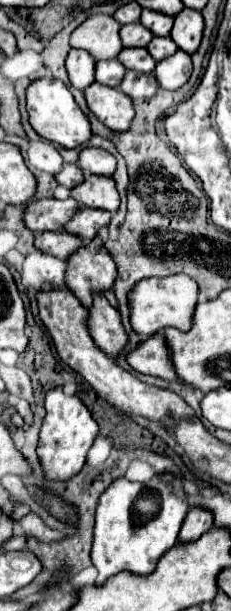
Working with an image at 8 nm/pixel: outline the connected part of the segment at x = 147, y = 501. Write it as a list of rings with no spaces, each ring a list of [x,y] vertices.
[[[160,474],[146,484],[136,484],[128,482],[126,478],[118,478],[100,496],[96,508],[94,544],[90,554],[92,564],[98,570],[98,578],[94,584],[102,586],[110,576],[122,570],[138,576],[152,574],[162,554],[176,544],[176,538],[180,544],[194,542],[210,528],[212,528],[212,514],[204,508],[188,506],[180,478],[172,474]]]

